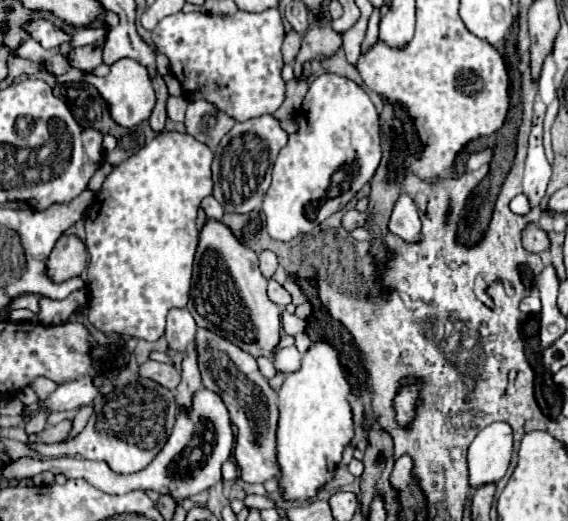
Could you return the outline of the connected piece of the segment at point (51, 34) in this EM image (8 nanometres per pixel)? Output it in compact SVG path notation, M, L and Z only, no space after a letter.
M40 18L40 20L26 20L22 30L32 38L36 40L42 48L46 50L52 50L52 48L58 48L62 46L64 42L70 42L72 34L54 26L54 22L46 20L46 18Z

